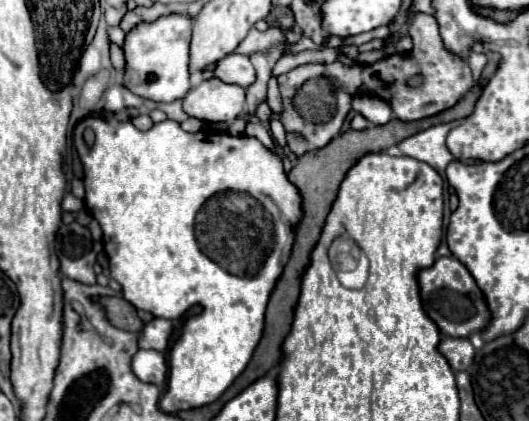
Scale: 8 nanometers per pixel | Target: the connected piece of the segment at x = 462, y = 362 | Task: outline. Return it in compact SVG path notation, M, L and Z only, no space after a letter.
M445 336L439 344L439 350L441 354L447 358L449 366L455 370L455 372L461 372L461 370L467 370L473 362L473 356L475 356L475 348L473 344L469 342L469 338L453 338L453 336Z

